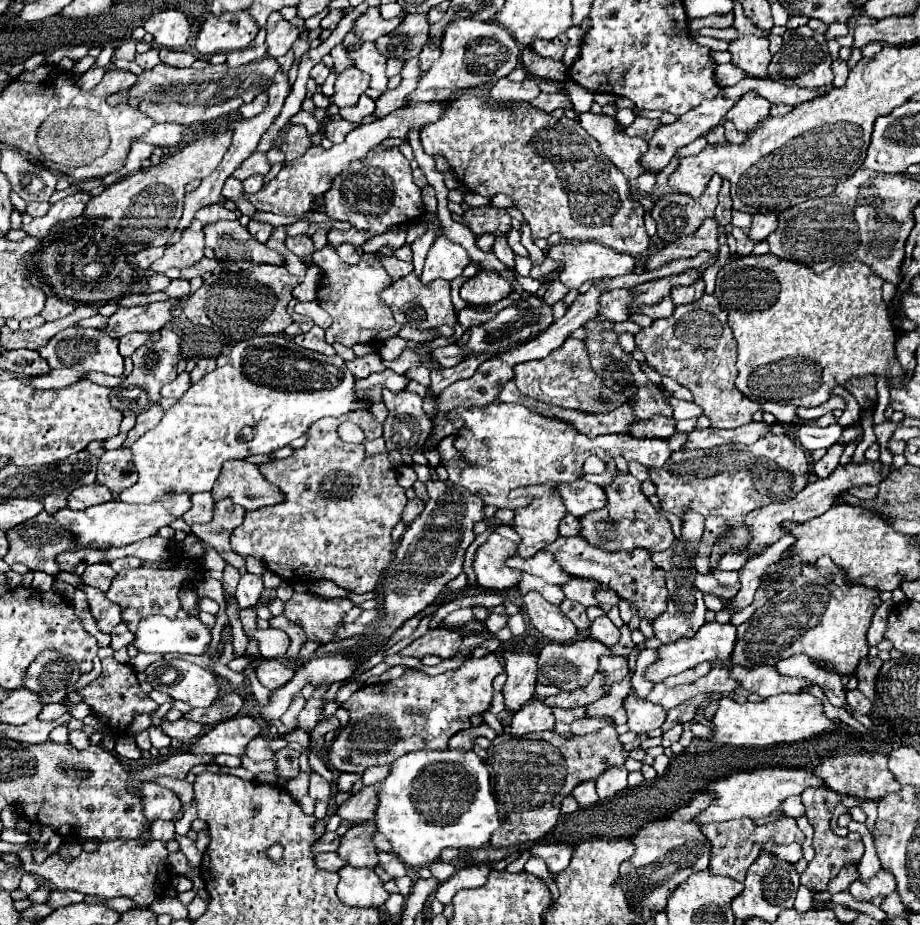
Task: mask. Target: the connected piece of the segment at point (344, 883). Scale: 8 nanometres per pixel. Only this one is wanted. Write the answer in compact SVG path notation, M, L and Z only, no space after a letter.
M345 866L339 870L339 876L341 880L337 886L337 896L347 906L381 908L389 898L389 892L385 892L383 882L373 868Z

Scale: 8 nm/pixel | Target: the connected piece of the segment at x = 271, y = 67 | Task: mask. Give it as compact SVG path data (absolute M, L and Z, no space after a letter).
M265 56L261 62L251 62L237 68L229 68L227 64L221 66L207 64L203 70L195 68L179 70L159 64L137 78L135 88L123 94L123 102L127 102L129 98L141 98L139 110L145 112L155 122L173 122L173 124L209 122L239 110L241 104L251 102L261 92L267 92L277 70L279 64L271 56Z

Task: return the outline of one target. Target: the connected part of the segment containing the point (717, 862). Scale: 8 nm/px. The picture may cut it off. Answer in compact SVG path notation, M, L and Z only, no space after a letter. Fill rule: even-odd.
M783 816L777 822L765 824L765 826L755 826L751 818L741 818L741 820L727 820L727 822L713 822L703 826L703 834L711 842L711 864L709 870L719 874L719 876L729 876L737 882L745 880L745 872L751 862L757 860L759 856L759 844L767 840L775 840L777 844L791 844L791 842L805 842L805 834L797 828L795 818Z

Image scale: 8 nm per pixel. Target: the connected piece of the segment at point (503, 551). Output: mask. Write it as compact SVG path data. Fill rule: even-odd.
M493 532L475 554L473 570L477 574L479 586L491 590L517 588L521 582L521 572L505 566L505 560L513 556L517 556L515 544L511 540L501 538L497 532Z

